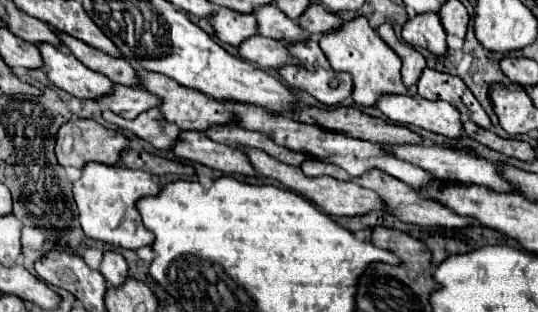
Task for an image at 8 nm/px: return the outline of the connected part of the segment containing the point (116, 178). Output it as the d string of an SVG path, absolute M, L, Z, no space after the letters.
M89 162L81 172L83 176L73 184L73 196L79 208L79 222L83 232L93 240L103 240L129 250L151 246L155 236L143 226L135 202L139 198L157 196L161 192L161 186L155 182L155 178L141 170L105 166L97 162Z

